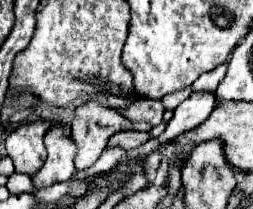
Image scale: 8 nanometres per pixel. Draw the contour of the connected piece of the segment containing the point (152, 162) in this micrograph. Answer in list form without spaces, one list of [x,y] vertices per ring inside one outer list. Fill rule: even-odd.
[[[152,153],[150,156],[148,156],[144,165],[144,171],[147,177],[147,184],[143,189],[148,188],[155,179],[161,160],[162,155],[158,153]]]

